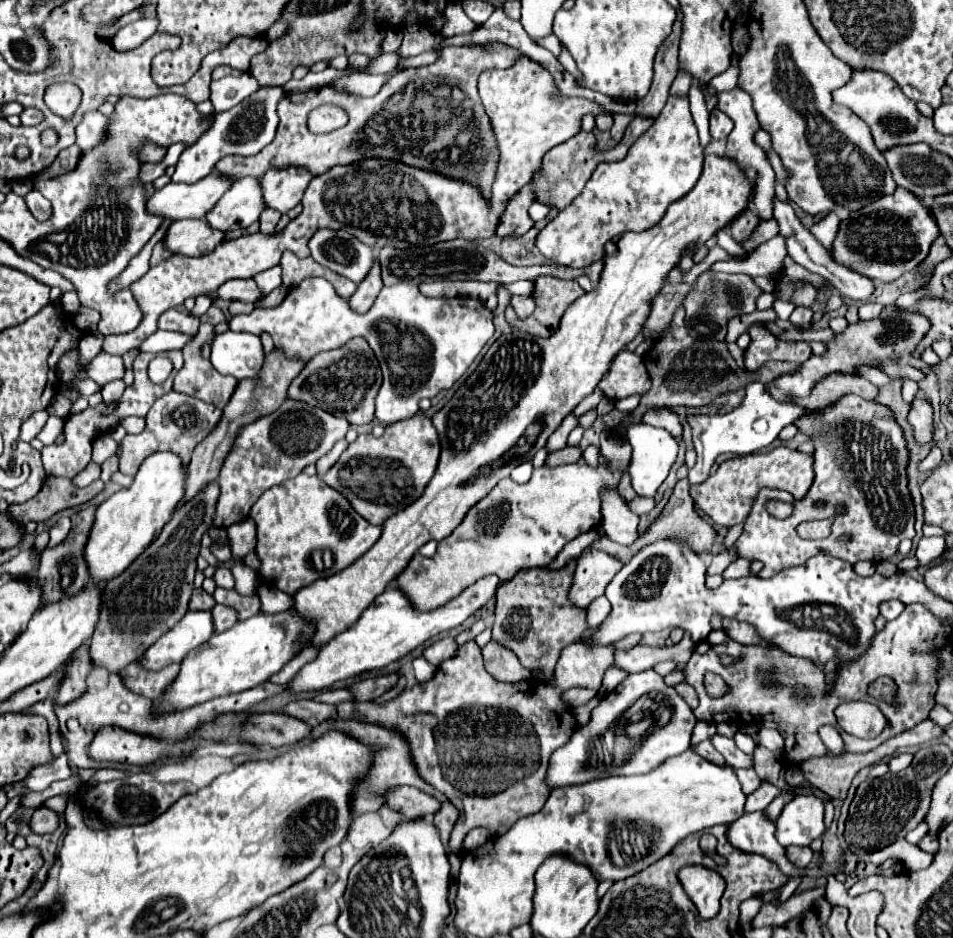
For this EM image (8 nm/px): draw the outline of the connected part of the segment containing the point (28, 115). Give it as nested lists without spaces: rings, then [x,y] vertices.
[[[24,109],[24,113],[20,115],[21,125],[24,126],[36,126],[40,121],[44,119],[44,115],[42,115],[42,111],[38,111],[38,109]]]

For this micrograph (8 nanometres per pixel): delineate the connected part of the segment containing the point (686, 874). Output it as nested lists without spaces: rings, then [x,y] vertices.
[[[684,867],[684,871],[680,871],[680,883],[684,883],[684,889],[698,907],[702,919],[714,919],[720,913],[724,879],[720,879],[716,871],[708,871],[704,867]]]

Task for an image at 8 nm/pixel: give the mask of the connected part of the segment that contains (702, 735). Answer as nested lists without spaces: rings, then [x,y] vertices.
[[[700,721],[696,725],[696,731],[692,735],[692,739],[706,739],[706,737],[712,737],[716,731],[716,725],[714,723],[708,723],[708,721]]]

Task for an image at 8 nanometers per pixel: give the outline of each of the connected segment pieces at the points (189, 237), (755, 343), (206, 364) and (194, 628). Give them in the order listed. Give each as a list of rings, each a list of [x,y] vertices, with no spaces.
[[[180,219],[170,225],[164,245],[170,253],[200,257],[212,253],[224,237],[226,233],[210,227],[206,219]]]
[[[754,325],[750,331],[752,343],[744,353],[744,363],[748,371],[760,369],[768,361],[792,361],[792,363],[804,363],[808,355],[812,355],[812,349],[806,341],[790,343],[790,341],[778,341],[764,325]]]
[[[201,323],[196,337],[184,347],[184,367],[174,379],[174,391],[196,397],[204,403],[224,407],[232,397],[238,381],[234,377],[220,375],[208,359],[202,359],[200,345],[214,339],[214,325]]]
[[[188,611],[178,625],[162,635],[140,659],[148,669],[162,669],[170,663],[180,663],[192,649],[200,647],[214,635],[212,611]]]

